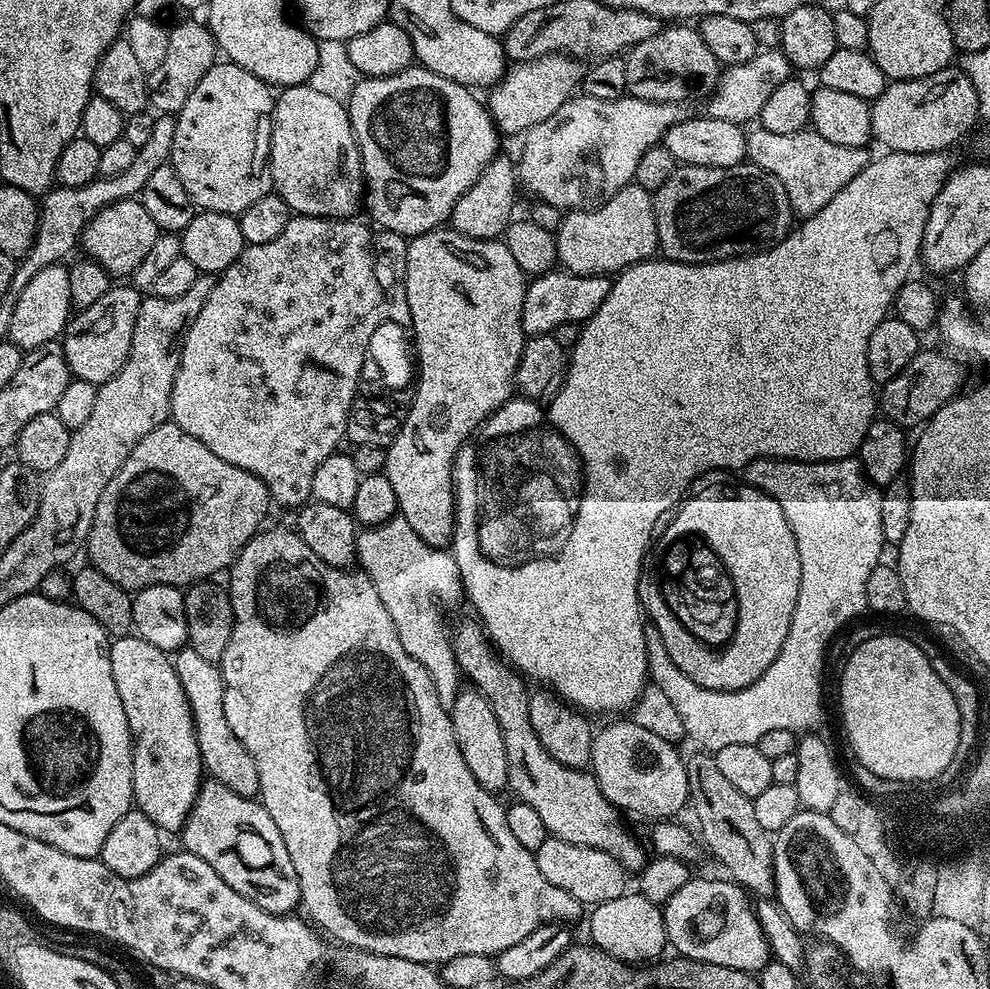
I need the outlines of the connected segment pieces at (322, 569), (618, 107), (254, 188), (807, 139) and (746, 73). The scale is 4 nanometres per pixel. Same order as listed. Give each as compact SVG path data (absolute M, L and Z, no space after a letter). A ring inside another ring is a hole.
M291 527L267 528L257 532L230 565L232 577L229 578L228 584L226 583L226 591L228 597L232 599L232 633L230 642L226 642L226 650L218 662L218 667L224 679L226 722L230 722L230 730L234 730L234 734L238 734L238 742L242 742L242 746L246 746L246 750L250 750L250 758L254 758L254 766L258 766L258 782L260 783L258 799L270 814L270 818L274 818L274 826L278 826L278 834L282 834L282 842L286 842L286 851L290 853L290 862L294 862L294 874L298 874L300 904L308 911L307 919L321 933L327 934L329 937L332 935L334 939L341 940L339 942L341 945L361 948L374 954L386 954L394 958L410 958L410 962L422 962L433 966L445 964L450 958L458 958L458 954L482 954L495 958L502 950L506 950L506 946L514 946L514 942L522 942L522 938L534 934L534 930L541 928L543 924L572 922L568 920L578 919L582 912L578 898L570 898L570 894L566 894L566 890L558 890L558 886L550 886L550 882L546 882L546 878L542 878L542 870L538 870L535 855L530 850L526 850L526 846L521 846L514 839L514 834L510 834L510 826L506 826L505 805L503 803L500 805L496 801L497 797L482 787L478 778L474 778L474 774L470 774L466 761L462 759L462 750L458 750L458 738L454 738L454 726L449 709L444 708L442 702L438 702L438 694L434 690L434 682L430 678L430 674L426 674L422 665L414 662L414 658L410 658L410 654L406 654L406 650L398 638L398 630L394 630L394 622L390 622L390 614L386 614L386 606L382 606L382 598L378 598L378 590L374 590L374 582L370 582L370 578L363 570L352 572L353 570L348 568L335 568L322 562L322 558L318 558L318 554L314 554L314 550L310 550L310 546L306 546L306 542L302 542L298 533Z
M583 94L573 95L560 107L558 114L538 122L529 132L523 133L524 145L518 156L518 184L541 204L549 204L561 210L600 208L612 195L636 179L638 162L646 150L657 147L663 141L666 130L688 119L690 112L684 104L650 102L627 94L607 100L590 98Z
M217 62L194 86L194 94L186 98L186 106L175 113L174 150L170 161L172 169L182 178L186 194L205 212L221 212L239 217L241 212L254 206L258 198L273 191L272 171L268 165L272 141L272 106L274 92L250 70L231 62Z
M756 126L747 133L747 159L762 170L774 174L790 198L790 206L797 217L807 218L818 214L850 178L854 178L868 165L867 147L838 146L822 138L822 134L805 130L794 134L770 134L770 130ZM753 130L753 132L751 132Z
M761 50L754 58L750 58L750 62L729 64L720 73L716 91L707 97L706 115L710 118L722 118L722 122L751 125L759 117L762 106L766 106L770 94L774 94L774 90L778 90L782 82L790 79L793 72L792 65L779 50Z

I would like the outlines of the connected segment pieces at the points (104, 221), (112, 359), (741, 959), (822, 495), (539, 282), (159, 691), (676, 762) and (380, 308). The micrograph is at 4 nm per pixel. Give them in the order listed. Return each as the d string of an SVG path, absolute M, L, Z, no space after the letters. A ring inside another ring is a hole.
M139 199L121 200L119 204L104 209L90 221L82 233L82 252L85 257L97 260L108 275L113 278L131 277L132 272L146 258L150 246L161 235L158 225L150 214L146 214L146 206L142 206Z
M113 286L94 306L79 309L64 327L62 343L68 369L77 380L101 385L114 378L130 354L130 338L134 338L134 318L138 318L138 306L142 299L139 288Z
M690 878L674 898L662 906L668 943L677 953L691 960L714 962L714 966L734 966L734 970L759 973L770 963L768 939L756 917L747 892L731 879Z
M763 456L761 460L750 462L743 468L742 480L743 483L773 496L778 506L782 506L782 514L786 514L786 522L790 522L794 530L794 538L800 551L802 582L798 586L798 606L790 622L790 634L786 634L786 642L782 642L778 658L774 658L772 665L754 683L742 690L706 690L698 686L698 682L690 682L690 678L686 678L686 674L682 674L682 670L674 666L670 654L666 654L666 646L662 646L662 638L658 638L656 628L648 626L644 630L651 683L662 690L670 698L671 705L678 710L687 739L692 739L696 746L712 754L722 750L722 746L756 744L758 738L762 738L762 734L770 730L790 730L804 734L815 729L812 727L820 720L820 671L824 668L824 651L828 648L828 639L847 620L854 619L860 611L868 608L866 578L870 578L870 570L881 563L880 551L885 551L886 548L882 534L881 489L866 479L855 459L805 462L775 460Z
M553 270L528 280L528 289L522 302L522 322L525 337L546 336L563 324L583 325L606 302L613 281L608 276L576 276L572 272Z
M135 634L115 637L108 653L110 670L114 670L114 686L118 686L118 698L122 698L122 710L126 710L126 722L133 738L132 799L135 807L146 814L146 818L150 818L150 822L161 833L179 833L200 792L202 765L190 706L186 702L182 682L178 682L175 663L170 659L169 653L158 650L158 646L150 646L150 642Z
M616 718L613 724L597 731L592 738L591 775L596 777L602 794L621 813L633 812L636 816L649 816L649 821L664 822L669 818L676 818L689 803L688 779L684 769L686 760L675 743L666 741L656 734L652 734L645 727L636 725L631 718Z
M293 215L289 219L286 230L274 238L274 242L262 242L245 246L242 254L227 270L216 276L214 290L210 290L210 298L202 305L198 318L194 318L194 326L185 334L182 354L178 362L178 370L172 387L170 398L171 423L182 426L186 434L194 434L202 446L214 450L218 458L230 462L230 466L238 466L250 474L254 474L268 487L269 497L291 510L299 509L309 503L314 486L314 470L326 462L326 458L337 451L340 440L345 439L344 431L348 425L348 411L352 401L357 399L356 383L360 380L360 371L366 364L368 343L374 330L383 323L411 325L410 306L404 293L404 249L405 237L377 230L367 223L359 224L356 218L329 218L327 216Z

